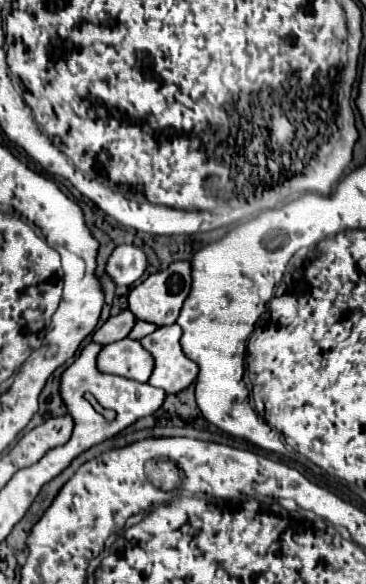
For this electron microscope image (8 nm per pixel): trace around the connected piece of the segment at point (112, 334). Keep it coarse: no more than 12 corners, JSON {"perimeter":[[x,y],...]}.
{"perimeter":[[131,311],[109,317],[93,341],[109,345],[125,339],[135,325]]}

